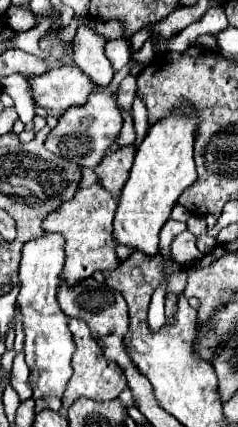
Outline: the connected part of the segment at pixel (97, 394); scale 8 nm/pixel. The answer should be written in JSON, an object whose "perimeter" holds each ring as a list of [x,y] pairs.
{"perimeter":[[[69,319],[69,331],[71,331],[73,341],[75,341],[75,353],[73,353],[73,359],[71,359],[73,377],[71,377],[71,381],[65,389],[65,395],[63,395],[63,411],[67,411],[79,397],[87,397],[87,399],[93,399],[93,401],[115,399],[127,387],[123,369],[103,357],[103,351],[99,347],[99,343],[95,343],[93,337],[89,335],[89,327],[87,327],[85,321]]]}

